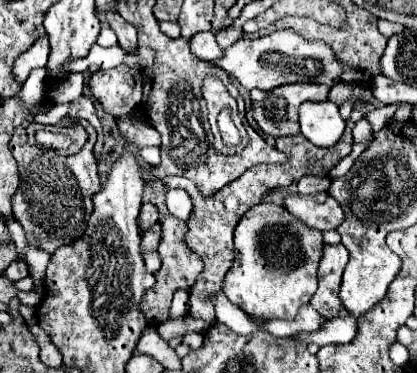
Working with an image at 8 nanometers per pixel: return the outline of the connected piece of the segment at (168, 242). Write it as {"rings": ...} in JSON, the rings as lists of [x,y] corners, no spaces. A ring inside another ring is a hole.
{"rings":[[[165,216],[161,222],[163,228],[163,236],[159,242],[159,256],[161,256],[161,268],[153,274],[155,276],[155,286],[151,290],[147,290],[141,298],[141,312],[145,314],[147,322],[151,326],[157,326],[157,322],[165,322],[169,320],[169,308],[171,308],[171,298],[175,294],[175,290],[189,290],[195,284],[195,278],[199,276],[201,268],[203,268],[203,260],[201,256],[197,256],[197,252],[193,252],[187,244],[185,244],[185,232],[187,232],[187,224],[181,224],[179,220],[173,220],[173,216]]]}

